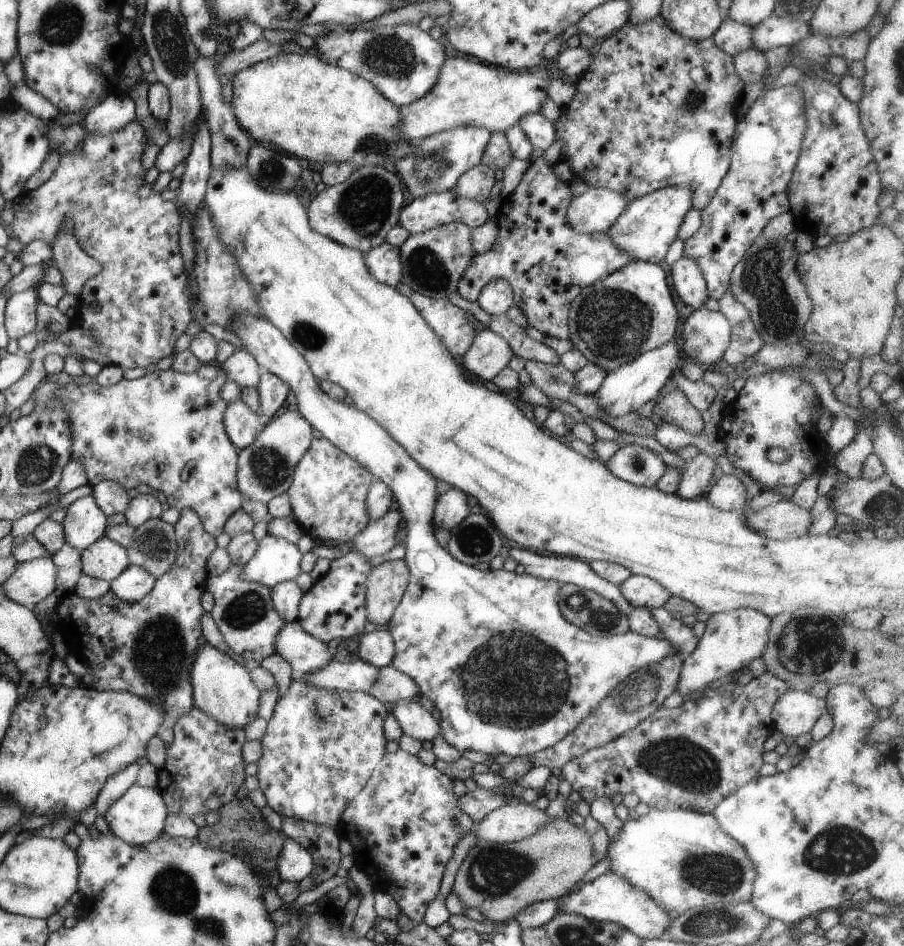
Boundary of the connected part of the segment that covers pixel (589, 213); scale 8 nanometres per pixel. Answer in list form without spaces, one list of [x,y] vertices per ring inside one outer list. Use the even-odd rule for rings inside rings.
[[[590,187],[578,197],[573,197],[566,216],[578,233],[606,232],[611,224],[630,204],[625,195],[598,187]]]

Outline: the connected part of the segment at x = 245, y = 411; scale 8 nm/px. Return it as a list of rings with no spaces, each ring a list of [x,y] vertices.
[[[242,399],[230,403],[224,413],[224,426],[228,438],[240,450],[250,446],[255,436],[266,426],[259,413],[254,412]]]

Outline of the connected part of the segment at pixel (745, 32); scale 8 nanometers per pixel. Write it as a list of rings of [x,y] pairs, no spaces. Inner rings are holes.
[[[725,19],[711,37],[720,50],[730,56],[736,56],[739,52],[754,47],[751,42],[751,32],[752,26]]]

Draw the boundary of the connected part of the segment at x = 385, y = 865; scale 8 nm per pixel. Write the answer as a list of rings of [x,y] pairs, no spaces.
[[[398,749],[394,753],[386,753],[384,758],[378,762],[364,788],[358,792],[354,800],[351,800],[347,804],[346,810],[344,810],[341,816],[340,834],[342,838],[349,840],[354,847],[353,856],[356,860],[355,865],[371,880],[376,891],[384,891],[390,894],[398,903],[401,912],[415,921],[416,924],[423,921],[423,916],[427,911],[428,905],[437,897],[441,887],[441,880],[445,873],[446,863],[452,858],[454,847],[459,842],[459,838],[462,838],[462,835],[465,835],[468,831],[476,829],[476,824],[472,820],[472,817],[461,810],[459,798],[452,789],[452,781],[449,776],[442,774],[440,770],[434,768],[434,765],[428,766],[422,764],[417,755],[411,755],[402,749]]]

